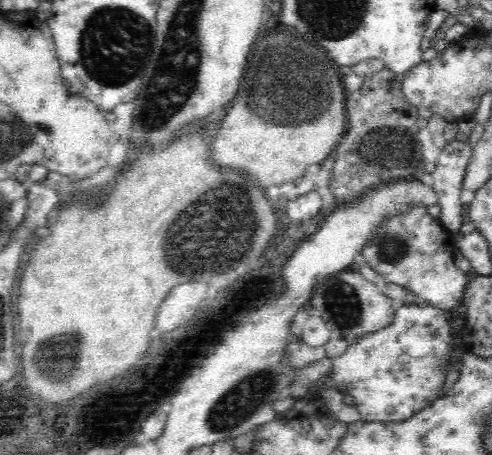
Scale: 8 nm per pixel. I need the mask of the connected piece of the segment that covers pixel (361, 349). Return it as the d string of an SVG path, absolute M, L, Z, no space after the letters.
M424 303L406 305L397 308L389 327L378 332L370 332L357 342L349 344L342 356L333 359L331 371L332 386L354 399L354 408L360 413L360 419L370 422L404 422L432 407L440 398L440 392L451 372L451 353L455 350L452 328L446 321L442 309Z

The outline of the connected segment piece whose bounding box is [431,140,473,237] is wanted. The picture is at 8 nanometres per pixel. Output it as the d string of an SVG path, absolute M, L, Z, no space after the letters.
M467 142L447 143L439 154L434 170L432 187L441 206L438 217L442 225L453 236L458 236L462 219L461 193L464 186L464 176L468 170L473 147Z

